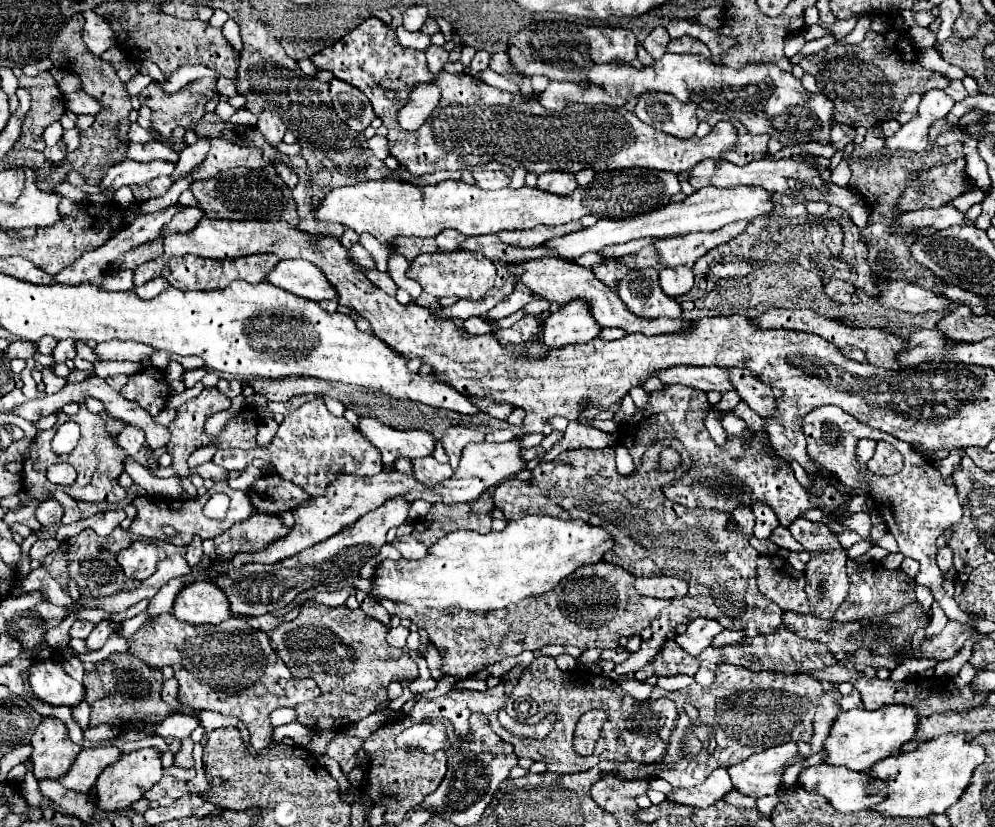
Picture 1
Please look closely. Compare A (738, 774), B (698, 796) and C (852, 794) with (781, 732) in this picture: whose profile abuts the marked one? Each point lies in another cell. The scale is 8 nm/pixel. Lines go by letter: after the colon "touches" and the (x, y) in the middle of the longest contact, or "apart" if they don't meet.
A: touches (761, 751)
B: touches (703, 780)
C: apart

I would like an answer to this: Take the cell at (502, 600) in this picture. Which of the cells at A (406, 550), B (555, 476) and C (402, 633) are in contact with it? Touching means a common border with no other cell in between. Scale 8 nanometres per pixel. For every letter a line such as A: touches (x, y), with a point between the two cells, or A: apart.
A: touches (416, 559)
B: touches (573, 518)
C: apart

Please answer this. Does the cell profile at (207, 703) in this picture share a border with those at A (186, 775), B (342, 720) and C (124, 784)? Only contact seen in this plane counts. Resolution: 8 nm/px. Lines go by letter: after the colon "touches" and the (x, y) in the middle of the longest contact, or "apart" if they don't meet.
A: apart
B: touches (289, 668)
C: apart

